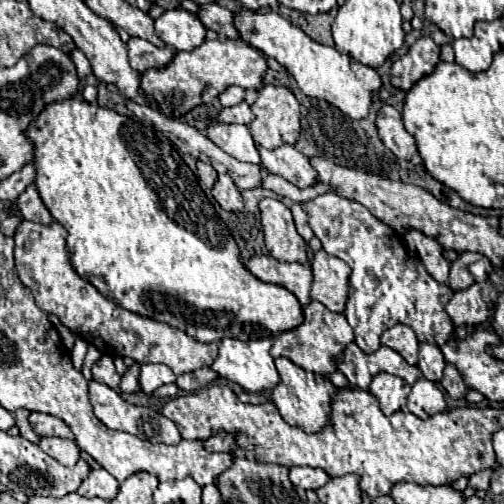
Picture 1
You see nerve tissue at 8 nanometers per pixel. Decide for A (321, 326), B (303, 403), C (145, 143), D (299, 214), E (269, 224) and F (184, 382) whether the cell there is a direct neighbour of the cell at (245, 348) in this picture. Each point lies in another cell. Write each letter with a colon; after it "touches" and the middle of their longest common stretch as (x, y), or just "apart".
A: touches (270, 348)
B: touches (278, 375)
C: touches (247, 340)
D: apart
E: apart
F: touches (216, 372)

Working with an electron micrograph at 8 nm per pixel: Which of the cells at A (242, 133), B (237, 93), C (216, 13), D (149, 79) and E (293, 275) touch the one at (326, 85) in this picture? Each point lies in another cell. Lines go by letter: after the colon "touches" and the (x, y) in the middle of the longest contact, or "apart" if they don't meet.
A: apart
B: apart
C: touches (235, 26)
D: touches (253, 46)
E: apart

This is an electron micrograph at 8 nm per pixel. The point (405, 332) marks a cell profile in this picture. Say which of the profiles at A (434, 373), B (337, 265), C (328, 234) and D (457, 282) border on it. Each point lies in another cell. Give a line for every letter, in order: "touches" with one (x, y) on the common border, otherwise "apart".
A: touches (417, 352)
B: apart
C: touches (395, 325)
D: apart

